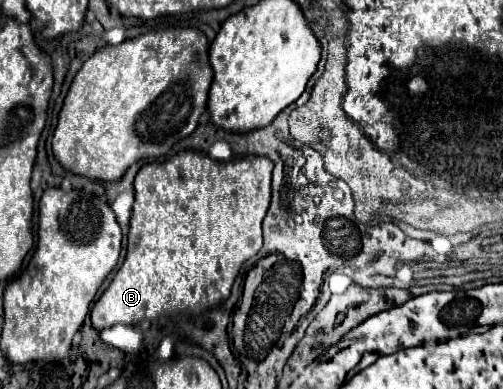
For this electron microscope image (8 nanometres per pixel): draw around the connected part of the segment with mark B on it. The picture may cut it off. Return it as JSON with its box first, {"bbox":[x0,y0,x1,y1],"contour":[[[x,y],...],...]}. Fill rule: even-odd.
{"bbox":[90,150,272,330],"contour":[[[184,150],[180,154],[176,154],[174,158],[166,160],[164,164],[146,164],[140,168],[140,172],[136,174],[134,180],[134,188],[136,188],[136,200],[134,200],[134,212],[130,218],[130,232],[128,232],[128,252],[126,252],[126,260],[122,264],[122,268],[116,272],[114,280],[110,282],[110,286],[106,288],[106,292],[98,298],[98,302],[94,304],[92,312],[90,312],[90,320],[92,320],[92,328],[94,330],[104,330],[116,324],[140,324],[142,320],[154,320],[160,314],[166,312],[186,312],[192,318],[200,316],[202,312],[210,310],[210,308],[218,308],[220,302],[224,302],[230,296],[230,288],[232,282],[236,278],[236,274],[240,272],[240,266],[258,254],[258,250],[262,248],[262,220],[266,216],[266,210],[270,206],[270,182],[272,182],[272,162],[264,156],[244,156],[244,158],[234,158],[230,162],[216,162],[212,158],[208,158],[208,154],[202,152],[194,152],[194,150]]]}

